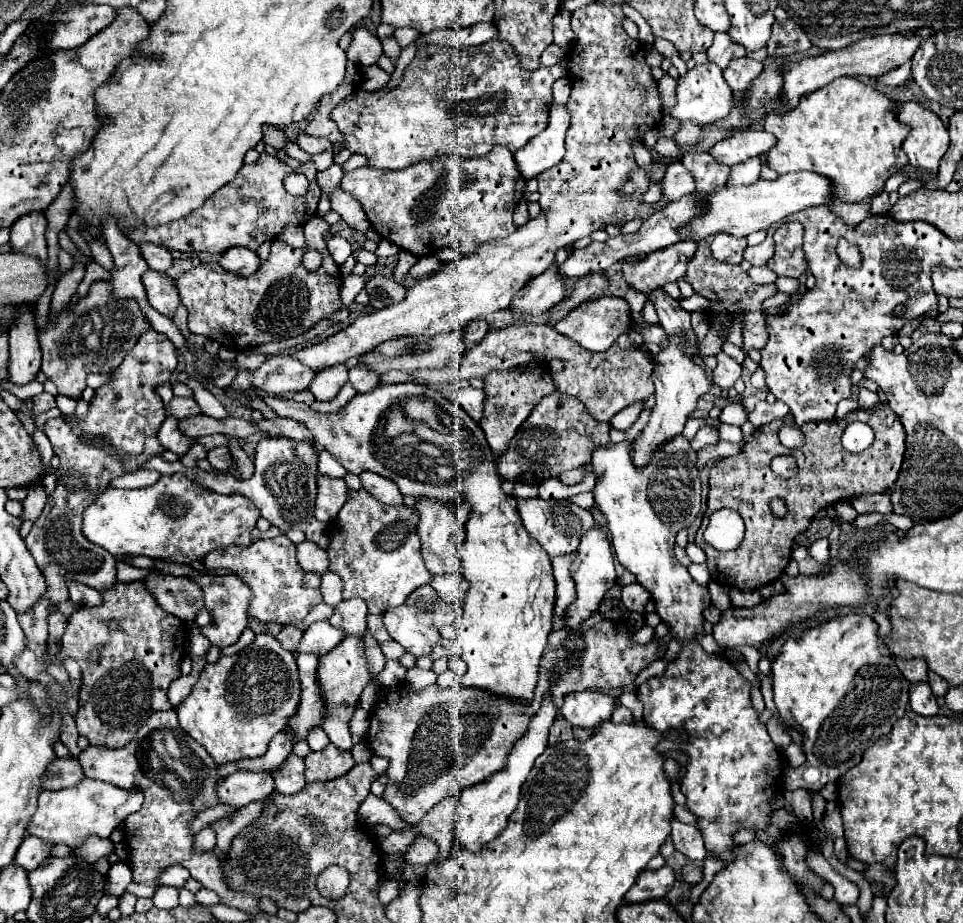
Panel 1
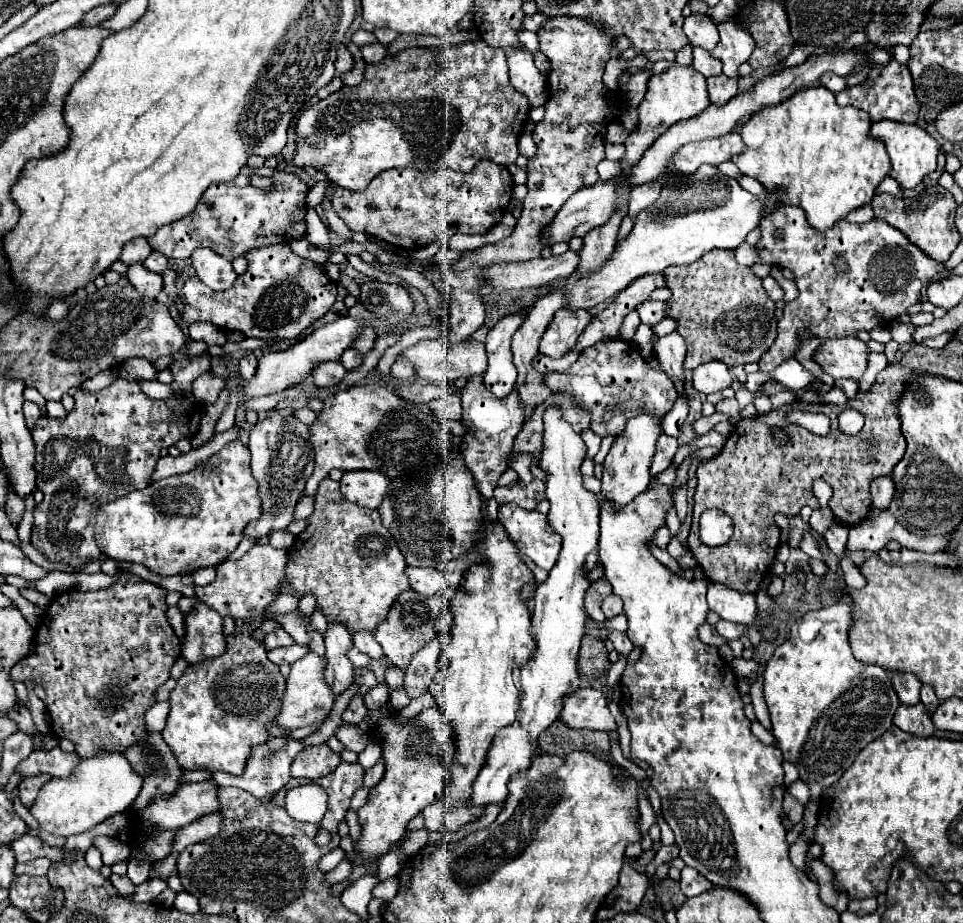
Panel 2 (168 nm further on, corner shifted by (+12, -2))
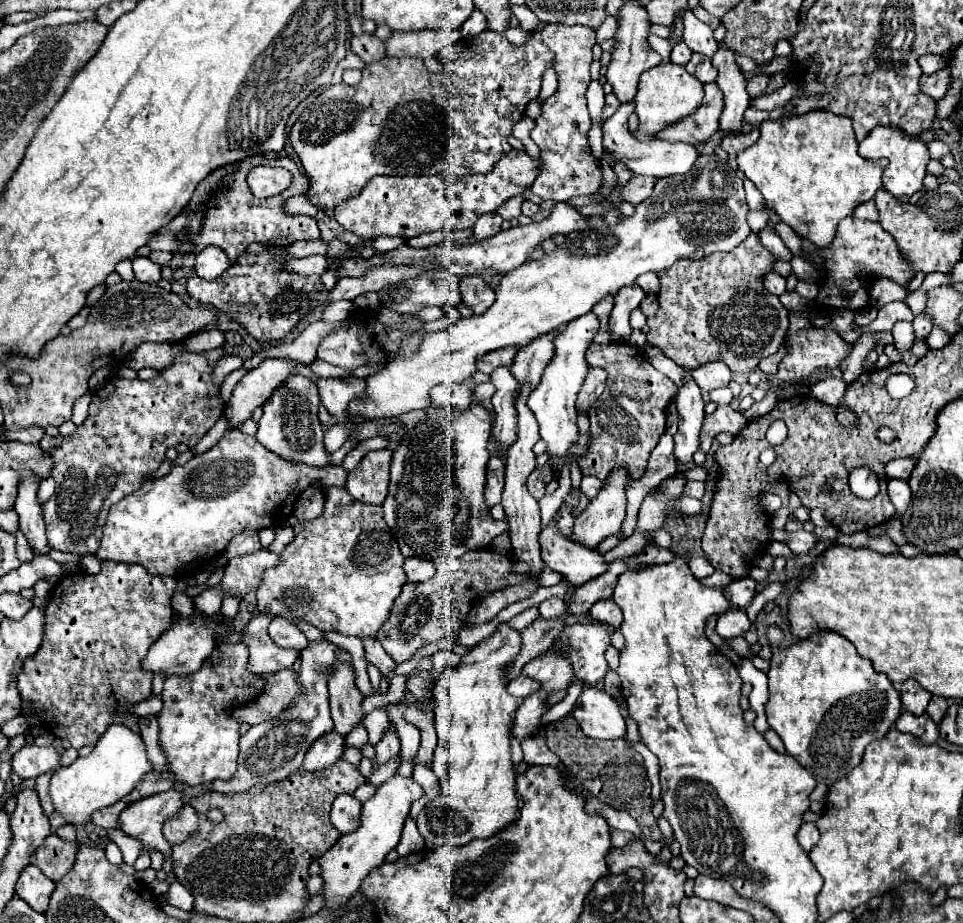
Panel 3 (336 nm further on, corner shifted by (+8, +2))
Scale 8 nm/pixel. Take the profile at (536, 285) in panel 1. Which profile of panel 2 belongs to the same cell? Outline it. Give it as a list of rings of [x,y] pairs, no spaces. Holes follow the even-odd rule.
[[[511,310],[489,330],[485,340],[489,368],[483,374],[483,384],[497,398],[505,398],[515,386],[515,364],[511,362],[511,336],[523,324],[523,318],[525,314],[521,310]]]

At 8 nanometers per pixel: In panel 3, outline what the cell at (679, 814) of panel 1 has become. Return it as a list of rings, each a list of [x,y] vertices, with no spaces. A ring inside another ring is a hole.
[[[583,688],[571,714],[579,722],[583,734],[591,738],[607,740],[625,736],[625,720],[617,702],[599,688]]]

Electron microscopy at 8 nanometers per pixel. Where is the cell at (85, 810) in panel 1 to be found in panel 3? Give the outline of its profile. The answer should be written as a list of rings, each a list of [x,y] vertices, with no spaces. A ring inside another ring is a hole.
[[[113,724],[107,728],[107,732],[95,744],[89,756],[77,758],[71,766],[59,768],[51,776],[49,796],[53,802],[53,810],[61,814],[69,824],[85,826],[91,822],[93,812],[123,800],[149,772],[151,762],[147,760],[145,744],[139,738],[139,734],[135,734],[127,726]]]

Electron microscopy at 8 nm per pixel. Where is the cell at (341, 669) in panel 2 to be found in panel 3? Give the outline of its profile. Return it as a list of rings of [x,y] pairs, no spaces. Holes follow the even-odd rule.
[[[337,664],[329,678],[329,702],[335,732],[347,736],[363,718],[363,694],[355,686],[355,672],[351,664]]]

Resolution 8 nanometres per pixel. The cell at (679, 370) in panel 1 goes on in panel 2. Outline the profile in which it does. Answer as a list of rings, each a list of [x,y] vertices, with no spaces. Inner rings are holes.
[[[637,416],[637,418],[631,418],[631,422],[627,422],[627,430],[623,432],[623,436],[615,438],[611,452],[607,454],[607,458],[603,462],[603,480],[601,480],[599,500],[609,500],[609,502],[613,502],[615,510],[621,510],[637,494],[641,494],[647,488],[647,484],[651,480],[651,474],[649,474],[651,458],[655,454],[655,444],[661,434],[663,434],[661,418]]]

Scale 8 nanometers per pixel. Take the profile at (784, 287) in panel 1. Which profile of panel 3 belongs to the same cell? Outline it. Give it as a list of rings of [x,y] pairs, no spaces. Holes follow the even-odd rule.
[[[771,270],[767,276],[765,276],[765,288],[775,294],[775,296],[781,296],[785,292],[785,278],[779,276],[775,270]]]

